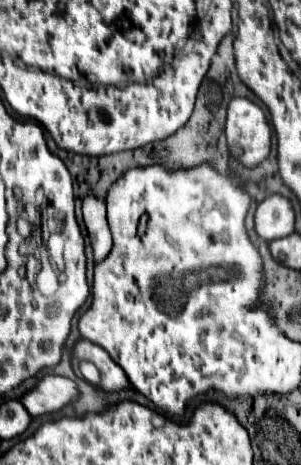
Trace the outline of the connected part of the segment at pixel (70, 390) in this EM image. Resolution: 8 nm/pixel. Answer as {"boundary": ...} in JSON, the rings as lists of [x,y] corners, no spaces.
{"boundary":[[[45,376],[33,392],[23,396],[25,408],[31,416],[41,416],[65,408],[69,402],[79,398],[79,388],[65,376]]]}

